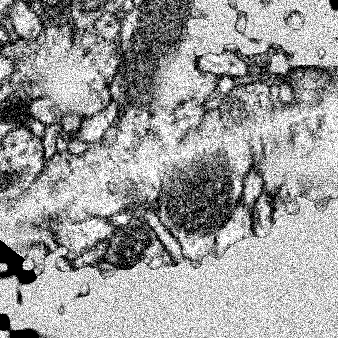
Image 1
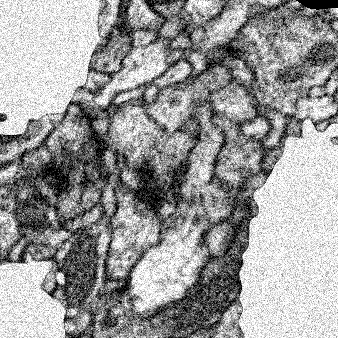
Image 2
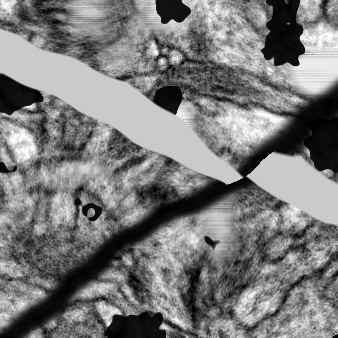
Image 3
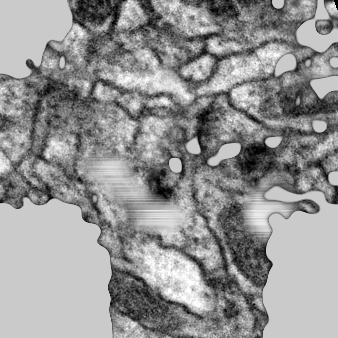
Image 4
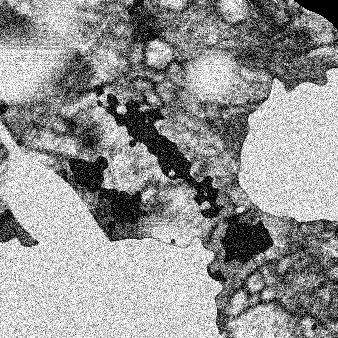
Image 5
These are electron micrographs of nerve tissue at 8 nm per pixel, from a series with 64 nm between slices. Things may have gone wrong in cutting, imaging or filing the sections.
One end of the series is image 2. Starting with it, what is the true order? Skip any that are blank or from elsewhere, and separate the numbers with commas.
2, 4, 3, 5, 1

